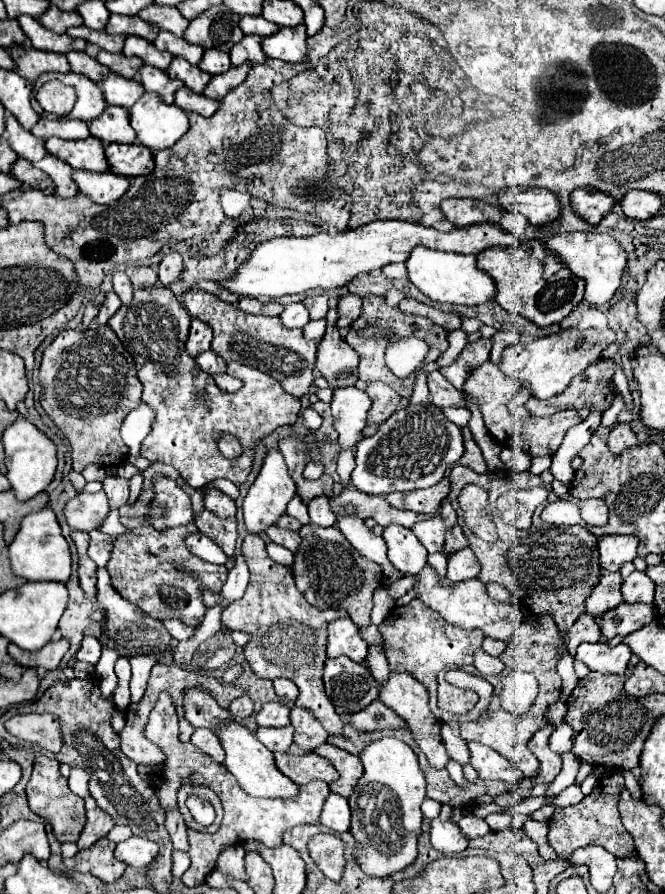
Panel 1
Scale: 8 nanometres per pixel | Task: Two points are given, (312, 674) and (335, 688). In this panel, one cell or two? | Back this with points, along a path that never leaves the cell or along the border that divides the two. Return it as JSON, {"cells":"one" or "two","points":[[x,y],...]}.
{"cells":"two","points":[[327,658],[323,669],[323,683],[325,693],[326,696],[330,699],[330,702],[332,702],[332,704],[334,705],[336,712],[344,717]]}

